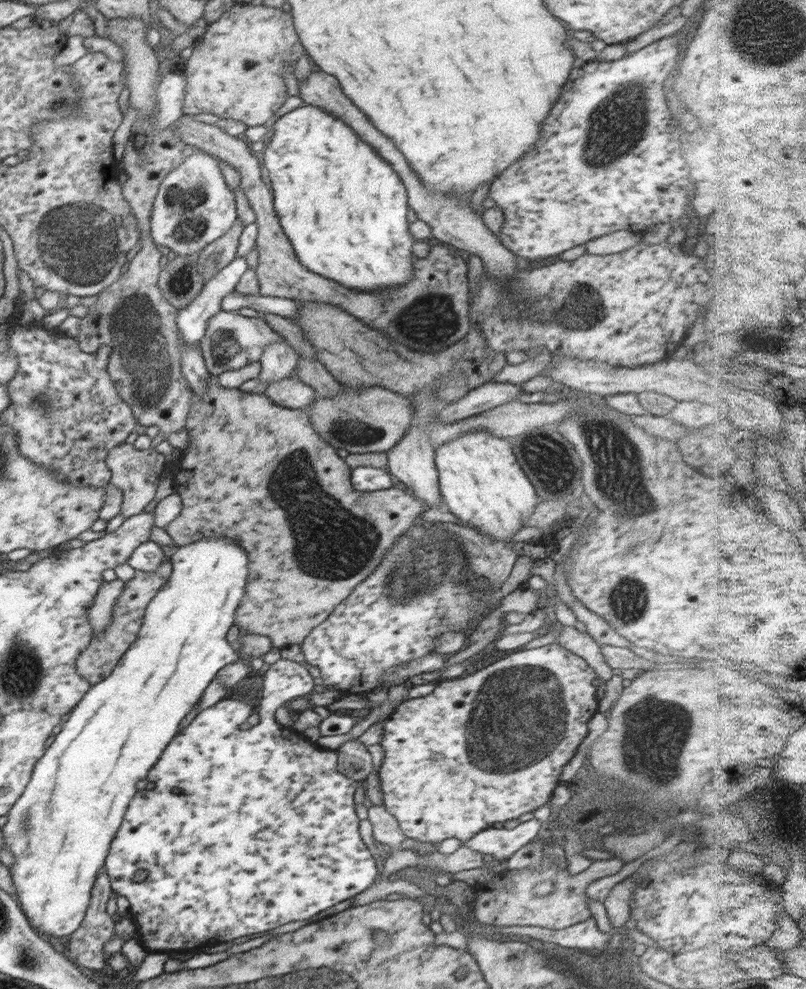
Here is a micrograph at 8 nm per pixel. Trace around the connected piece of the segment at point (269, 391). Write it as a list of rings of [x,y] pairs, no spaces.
[[[292,376],[282,381],[271,382],[263,394],[274,404],[290,409],[307,409],[319,395],[311,386]]]

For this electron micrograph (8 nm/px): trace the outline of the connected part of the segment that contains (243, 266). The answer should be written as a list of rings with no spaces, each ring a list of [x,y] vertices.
[[[235,257],[214,278],[205,282],[198,296],[177,313],[177,329],[186,346],[199,346],[206,333],[208,319],[221,310],[221,302],[235,290],[238,281],[247,271],[246,257]]]

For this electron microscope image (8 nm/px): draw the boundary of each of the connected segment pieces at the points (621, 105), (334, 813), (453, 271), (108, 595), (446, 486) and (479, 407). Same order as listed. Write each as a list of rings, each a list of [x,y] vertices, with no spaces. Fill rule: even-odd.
[[[686,29],[686,42],[680,46],[680,32],[674,34],[674,36],[669,36],[654,41],[654,44],[646,46],[636,52],[626,53],[622,58],[614,61],[590,61],[585,65],[580,67],[573,67],[571,70],[569,81],[563,86],[563,91],[559,96],[559,99],[555,102],[554,108],[550,111],[550,116],[547,116],[547,120],[542,126],[542,131],[540,131],[539,142],[535,144],[536,148],[531,148],[528,152],[525,152],[514,164],[503,170],[499,175],[493,180],[491,184],[491,190],[489,196],[496,202],[496,205],[504,215],[504,224],[501,228],[501,233],[498,238],[499,241],[508,250],[511,250],[517,256],[522,256],[522,258],[527,258],[530,260],[542,260],[542,258],[550,258],[550,256],[558,256],[574,246],[580,246],[580,244],[586,244],[598,236],[604,236],[605,234],[612,234],[618,230],[626,230],[632,232],[642,232],[648,230],[648,228],[654,227],[659,223],[671,223],[674,225],[680,225],[680,220],[686,220],[688,214],[686,214],[686,206],[688,206],[688,198],[680,198],[680,192],[682,192],[682,187],[676,186],[676,184],[664,184],[662,188],[658,188],[660,180],[658,178],[664,178],[664,174],[672,174],[672,172],[680,172],[682,168],[680,162],[676,162],[676,170],[674,166],[668,166],[668,158],[664,160],[662,158],[662,150],[664,146],[660,144],[660,138],[658,136],[650,136],[650,128],[648,128],[648,138],[642,138],[644,134],[644,126],[646,126],[646,108],[644,108],[644,90],[642,90],[642,84],[644,86],[650,86],[650,82],[655,82],[655,80],[665,80],[667,83],[671,83],[670,72],[675,68],[679,67],[680,59],[682,57],[685,45],[690,37],[690,29]]]
[[[279,659],[266,671],[262,680],[262,698],[257,701],[257,711],[260,718],[257,729],[250,727],[247,730],[242,730],[240,728],[240,724],[244,724],[248,716],[256,711],[253,710],[253,705],[250,705],[246,700],[223,698],[212,707],[198,713],[192,722],[168,743],[148,773],[147,779],[150,781],[150,786],[144,790],[136,791],[126,813],[124,813],[120,829],[112,840],[104,867],[110,878],[111,890],[114,894],[124,896],[129,900],[128,916],[135,922],[139,942],[149,952],[169,953],[178,956],[186,951],[200,950],[202,947],[211,948],[221,942],[240,938],[240,936],[270,931],[282,926],[282,924],[288,924],[288,922],[306,920],[322,910],[338,904],[338,902],[360,895],[380,875],[380,863],[375,861],[360,837],[360,820],[354,806],[354,791],[358,788],[358,784],[361,784],[361,781],[352,780],[337,771],[336,749],[322,749],[304,736],[304,733],[293,728],[283,728],[275,721],[274,713],[285,701],[290,702],[298,697],[308,696],[313,692],[314,683],[315,680],[301,662]],[[138,870],[149,872],[146,880],[134,882],[133,877]]]
[[[183,113],[182,125],[176,131],[178,137],[185,144],[190,144],[197,149],[204,150],[212,156],[225,160],[226,164],[233,166],[241,176],[241,189],[248,199],[250,208],[255,214],[255,248],[258,250],[258,266],[255,270],[259,282],[259,294],[262,296],[280,297],[301,302],[327,302],[345,310],[348,314],[360,319],[368,327],[388,334],[390,339],[396,343],[416,351],[418,353],[439,352],[452,347],[452,345],[462,341],[468,335],[472,326],[472,317],[469,310],[469,299],[471,291],[467,271],[467,263],[456,253],[456,249],[446,244],[432,242],[432,247],[426,258],[413,258],[413,277],[406,286],[400,285],[394,290],[390,290],[387,295],[382,295],[378,291],[357,291],[346,288],[338,284],[335,280],[316,274],[308,270],[299,260],[292,243],[282,230],[278,215],[273,207],[273,197],[268,186],[262,181],[262,170],[260,169],[260,155],[254,154],[248,148],[246,142],[238,137],[232,137],[224,133],[219,126],[202,123],[193,119],[193,115]]]
[[[118,578],[100,583],[93,603],[87,608],[93,638],[96,634],[103,634],[105,628],[112,623],[112,609],[123,594],[124,588],[124,582]]]
[[[483,428],[465,432],[460,438],[435,448],[435,466],[444,509],[454,514],[458,520],[465,522],[466,527],[475,528],[477,531],[483,530],[481,533],[492,540],[500,542],[504,540],[506,544],[511,544],[516,554],[528,554],[524,552],[524,546],[528,546],[526,541],[517,542],[510,538],[531,518],[535,506],[539,503],[539,498],[535,493],[534,485],[516,462],[516,456],[508,438],[498,438]]]
[[[496,381],[479,384],[468,395],[447,405],[438,416],[441,423],[453,423],[470,416],[494,409],[502,404],[518,400],[522,385],[498,383]]]

